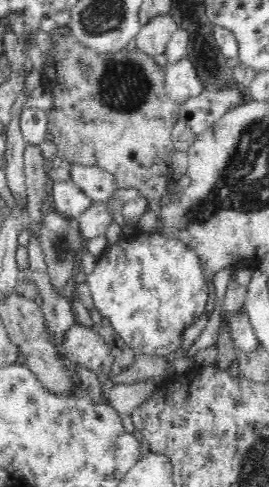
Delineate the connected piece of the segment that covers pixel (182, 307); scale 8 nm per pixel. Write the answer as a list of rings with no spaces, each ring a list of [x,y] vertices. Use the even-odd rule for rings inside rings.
[[[151,236],[131,241],[120,240],[115,247],[107,247],[105,254],[96,260],[94,270],[87,276],[94,305],[108,318],[120,339],[134,351],[177,355],[186,329],[195,323],[207,305],[207,282],[198,255],[175,239]]]

